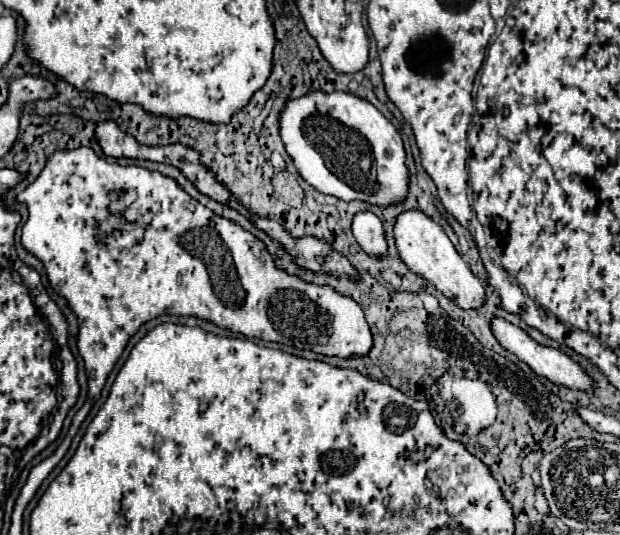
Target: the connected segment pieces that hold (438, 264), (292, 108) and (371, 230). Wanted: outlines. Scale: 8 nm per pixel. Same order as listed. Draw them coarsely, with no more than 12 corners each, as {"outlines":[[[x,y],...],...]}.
{"outlines":[[[419,210],[395,224],[395,244],[463,310],[485,304],[485,280]],[[349,92],[289,100],[303,180],[347,202],[409,194],[397,128]],[[371,212],[353,218],[353,236],[369,256],[387,256],[381,220]]]}

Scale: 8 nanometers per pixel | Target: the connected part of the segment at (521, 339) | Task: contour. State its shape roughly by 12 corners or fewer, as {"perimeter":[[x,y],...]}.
{"perimeter":[[493,318],[503,348],[555,384],[585,390],[593,380],[567,354]]}

